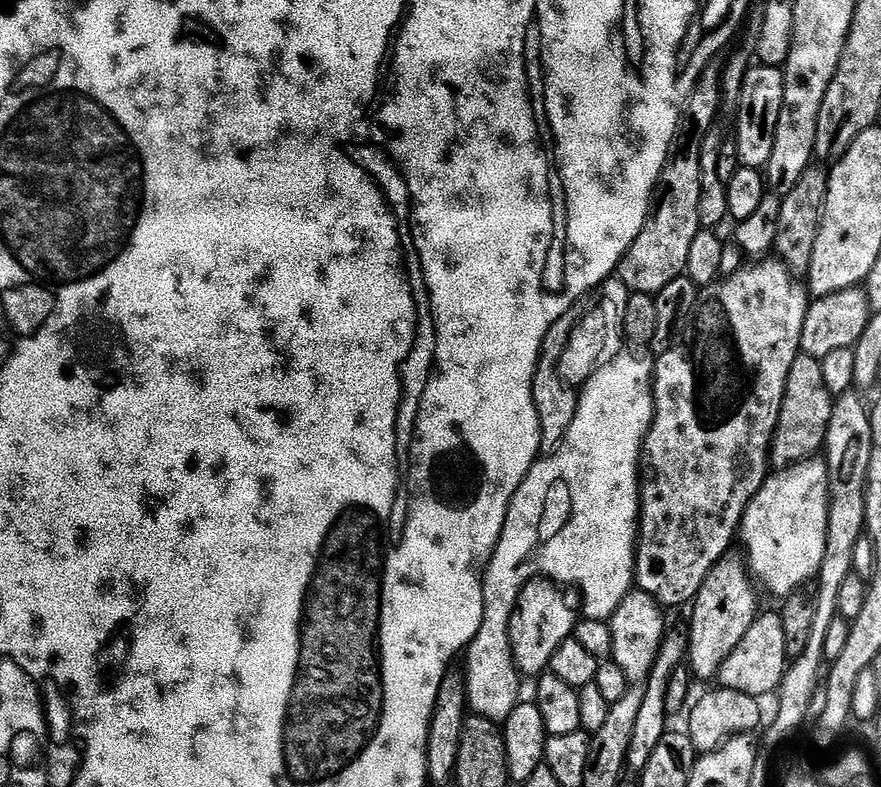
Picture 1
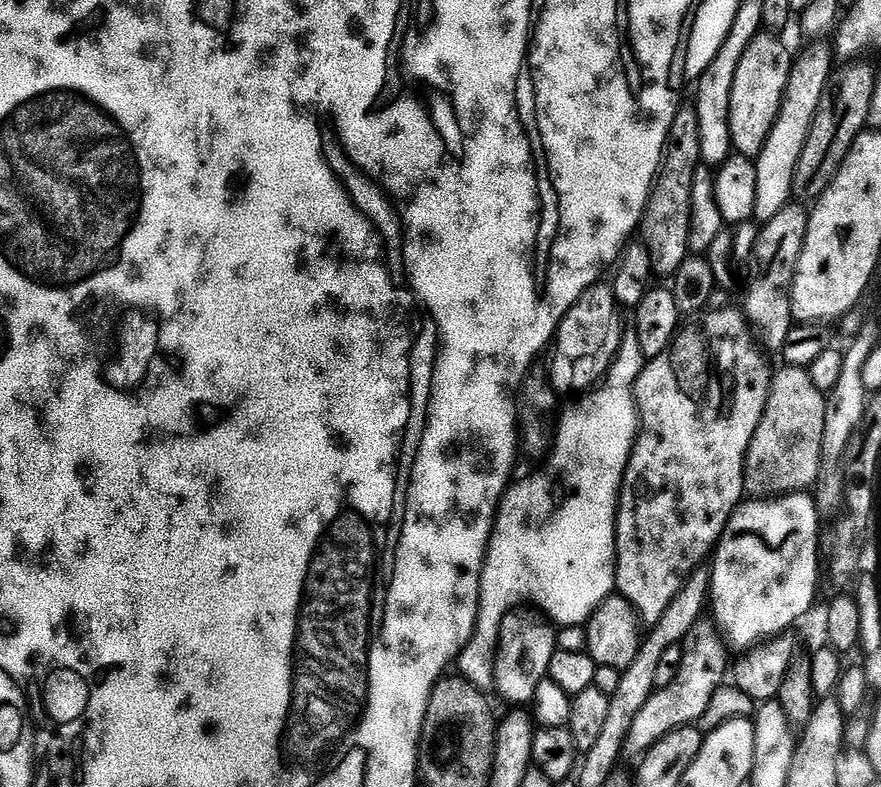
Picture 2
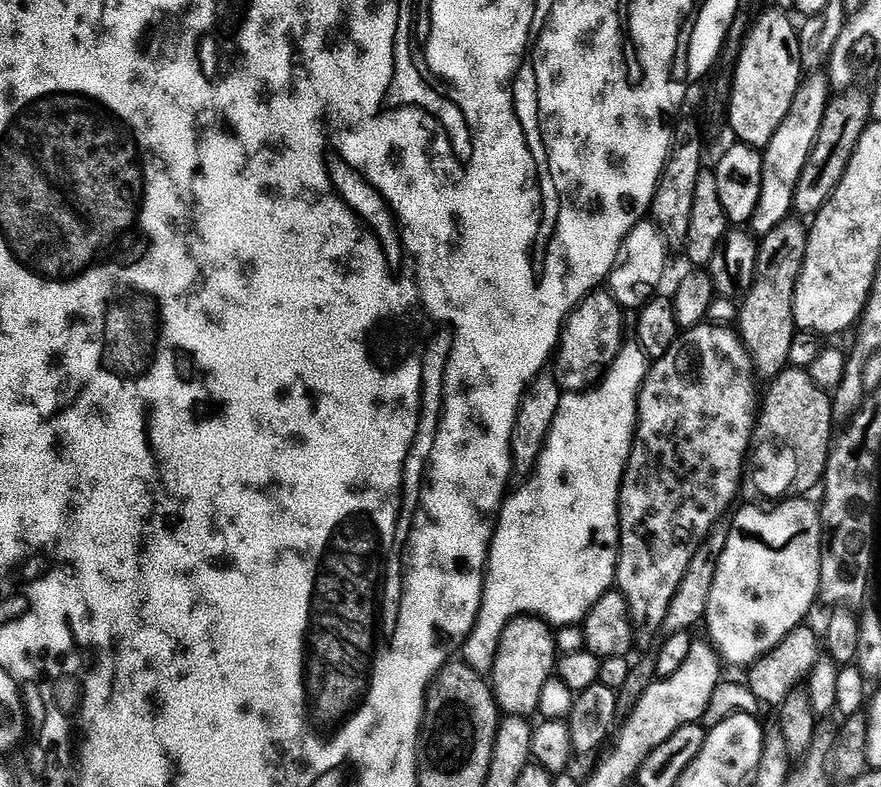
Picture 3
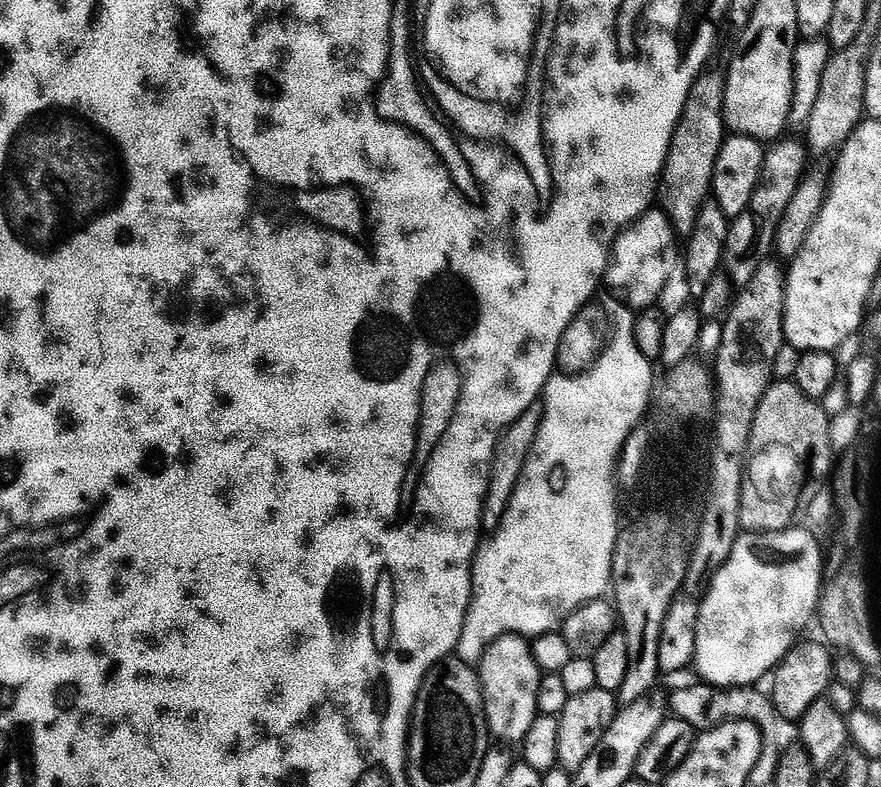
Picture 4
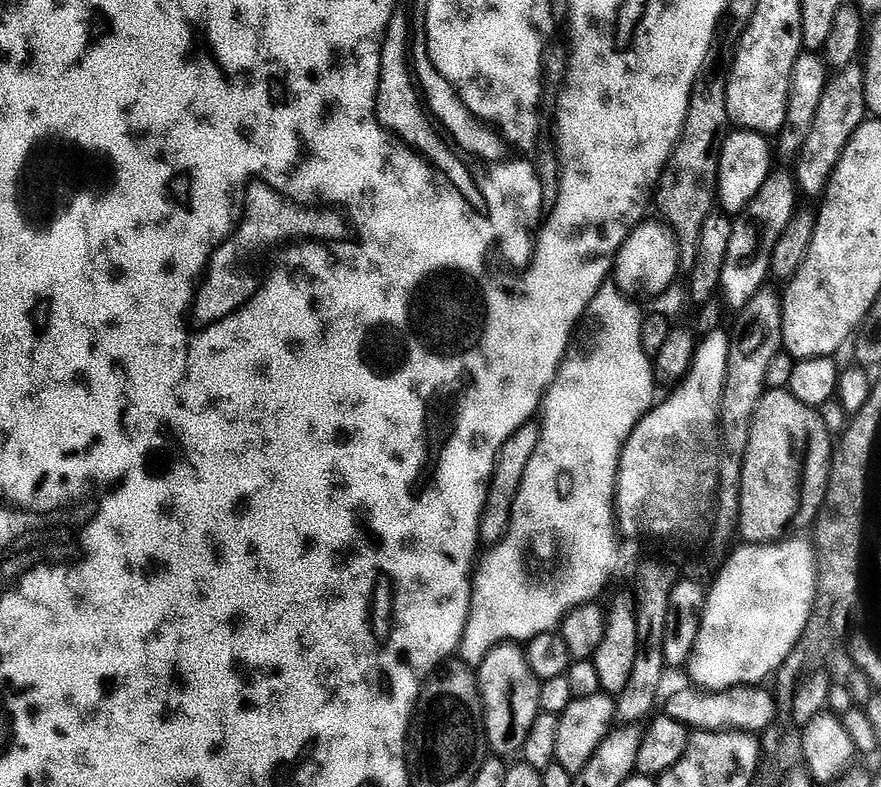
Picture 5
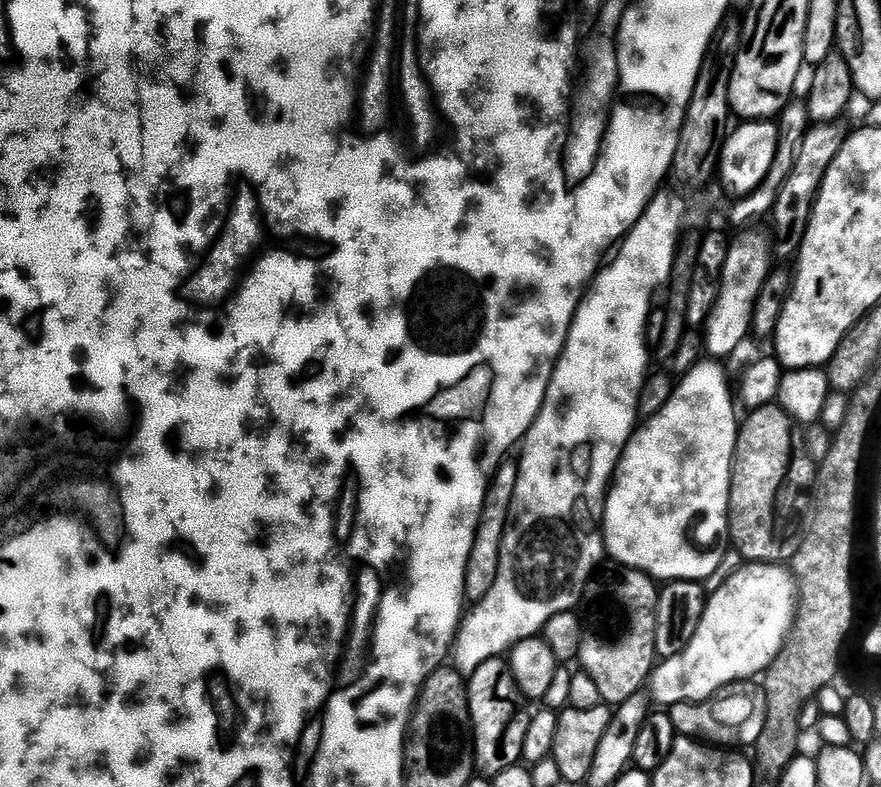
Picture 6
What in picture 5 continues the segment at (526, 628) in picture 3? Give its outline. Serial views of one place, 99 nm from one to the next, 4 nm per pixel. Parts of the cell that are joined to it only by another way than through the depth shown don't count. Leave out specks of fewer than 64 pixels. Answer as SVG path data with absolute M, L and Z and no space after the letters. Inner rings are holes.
M515 643L497 644L486 654L486 658L478 666L478 700L482 705L482 732L486 737L486 748L493 757L509 758L521 751L526 742L526 734L530 734L530 726L534 726L540 715L540 685L532 672L525 656L525 649Z

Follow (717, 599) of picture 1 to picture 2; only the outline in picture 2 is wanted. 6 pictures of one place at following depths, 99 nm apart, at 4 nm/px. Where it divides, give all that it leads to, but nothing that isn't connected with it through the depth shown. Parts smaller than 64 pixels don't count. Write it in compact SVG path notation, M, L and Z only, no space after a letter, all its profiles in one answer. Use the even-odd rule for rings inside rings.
M708 618L701 619L682 647L684 657L680 669L676 671L674 682L670 682L670 686L659 689L648 699L646 706L642 706L641 712L638 713L638 718L634 718L634 726L628 735L628 738L638 738L638 742L641 742L646 750L676 728L699 722L702 714L706 714L706 706L710 706L710 698L714 698L716 691L725 683L724 675L727 672L729 675L730 648L711 619L709 621Z

